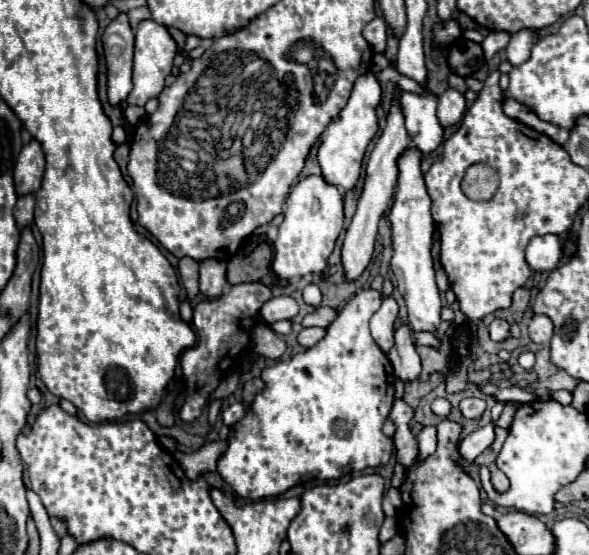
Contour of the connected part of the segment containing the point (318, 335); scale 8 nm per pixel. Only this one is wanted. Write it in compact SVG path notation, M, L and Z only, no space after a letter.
M303 328L301 334L297 336L297 340L299 340L301 346L311 348L311 346L317 344L323 336L325 336L325 328Z

